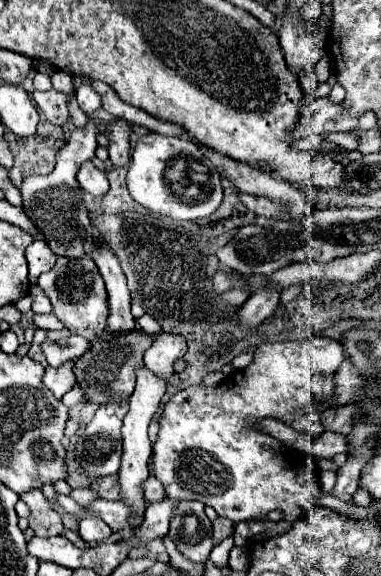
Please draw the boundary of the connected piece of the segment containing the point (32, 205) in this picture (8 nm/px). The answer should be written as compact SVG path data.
M89 120L85 128L81 130L73 130L71 138L67 140L67 144L57 152L57 164L55 170L47 176L29 176L23 180L21 184L21 198L23 204L21 208L25 210L25 214L33 220L33 224L37 226L39 234L43 236L43 240L49 244L49 248L57 254L57 256L65 256L65 258L85 258L87 256L87 248L89 248L89 210L85 208L83 200L81 200L81 188L77 184L77 172L81 168L83 162L93 160L95 158L95 148L97 148L97 134L99 134L99 122Z

